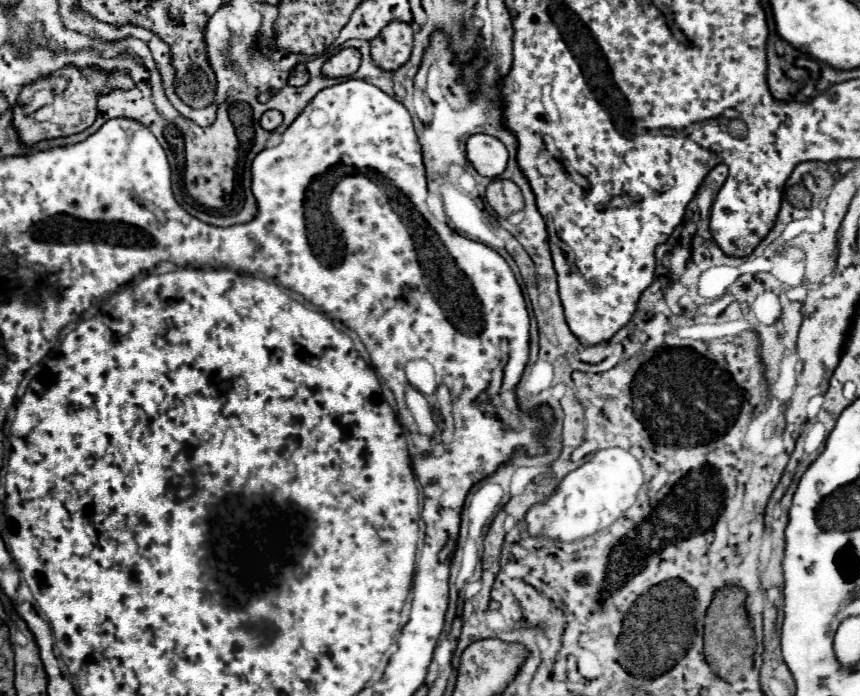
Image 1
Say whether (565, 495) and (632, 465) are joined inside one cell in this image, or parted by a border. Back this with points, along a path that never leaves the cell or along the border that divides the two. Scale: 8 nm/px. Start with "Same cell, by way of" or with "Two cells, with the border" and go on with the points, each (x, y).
Same cell, by way of (570, 487)

